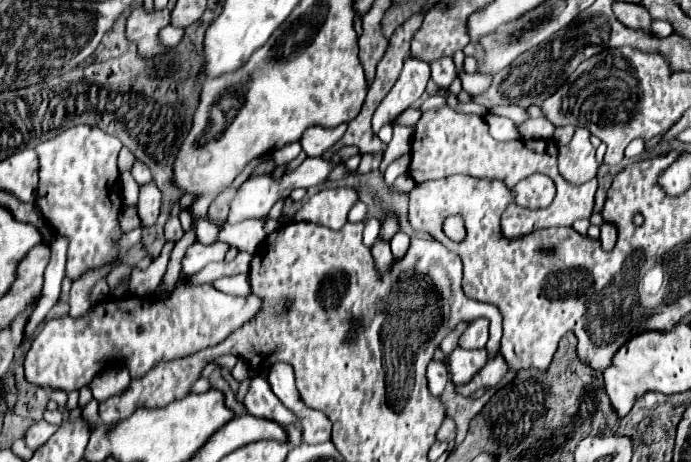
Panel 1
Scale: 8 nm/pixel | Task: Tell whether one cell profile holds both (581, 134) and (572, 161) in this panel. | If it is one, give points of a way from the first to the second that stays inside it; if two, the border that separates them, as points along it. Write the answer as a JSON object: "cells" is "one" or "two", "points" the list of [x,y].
{"cells":"one","points":[[577,148]]}

